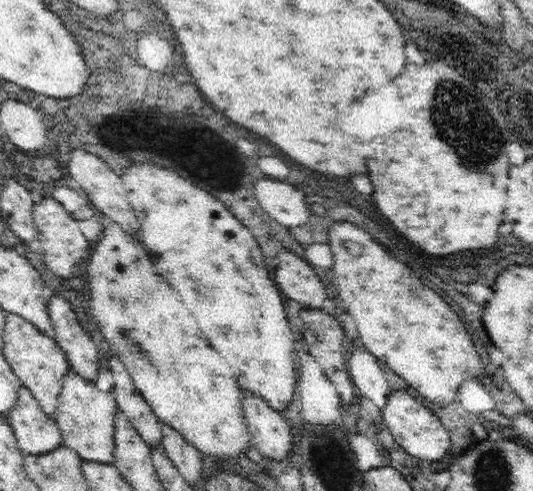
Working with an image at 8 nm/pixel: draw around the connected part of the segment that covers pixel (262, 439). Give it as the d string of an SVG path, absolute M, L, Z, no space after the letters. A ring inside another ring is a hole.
M243 394L243 414L253 446L270 461L284 463L294 449L294 433L286 418L257 397Z

